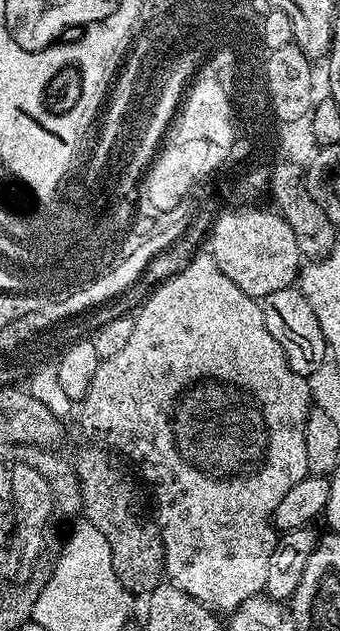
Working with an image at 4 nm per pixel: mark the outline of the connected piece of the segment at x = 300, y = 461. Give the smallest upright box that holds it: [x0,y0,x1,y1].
[79,253,313,613]

